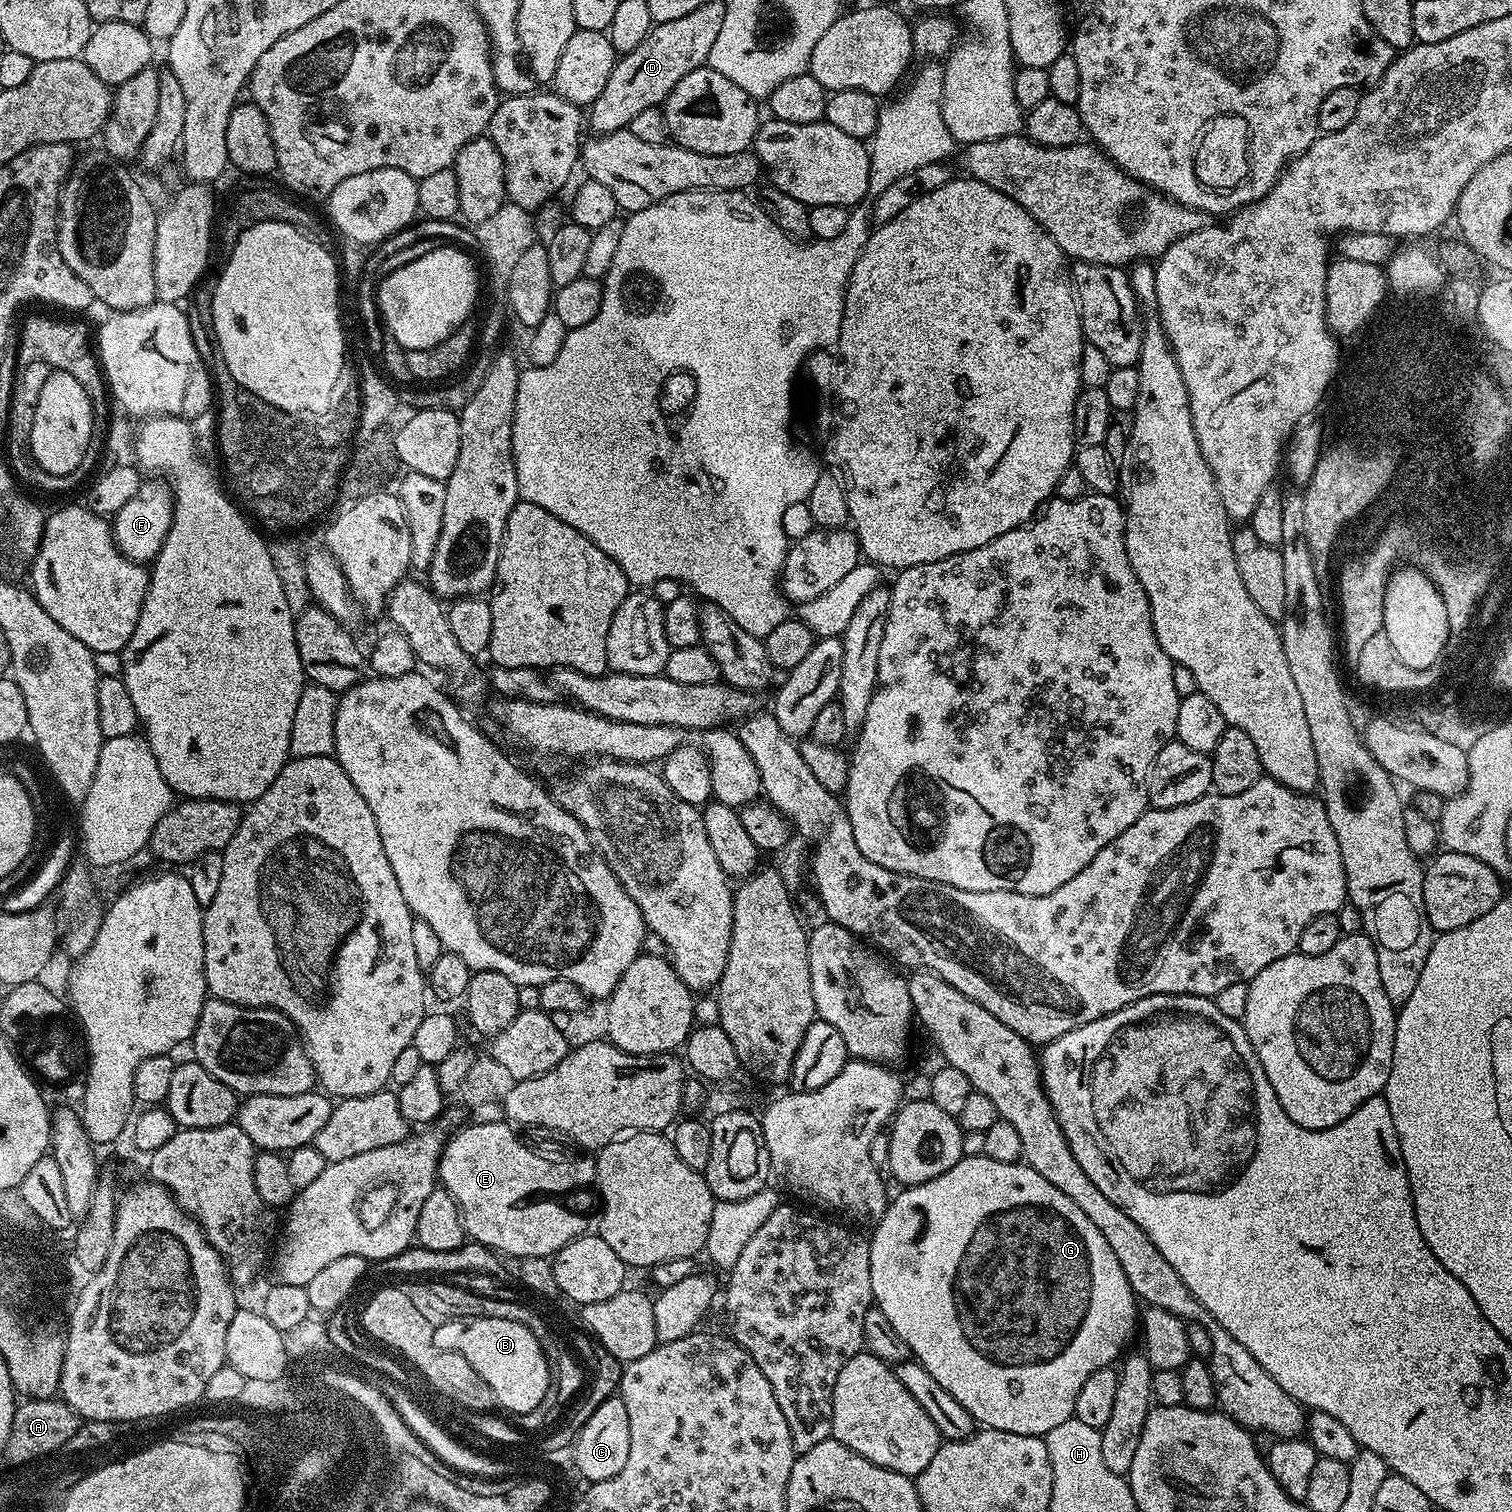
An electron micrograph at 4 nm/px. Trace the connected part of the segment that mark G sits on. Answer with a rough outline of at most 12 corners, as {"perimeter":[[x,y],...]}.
{"perimeter":[[1023,1162],[889,1199],[875,1307],[977,1425],[1044,1436],[1138,1301]]}

